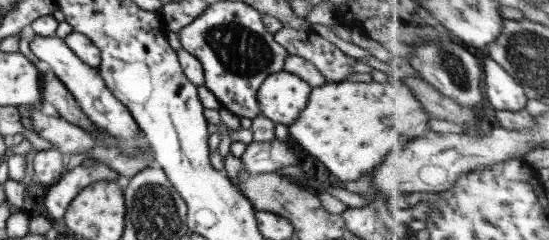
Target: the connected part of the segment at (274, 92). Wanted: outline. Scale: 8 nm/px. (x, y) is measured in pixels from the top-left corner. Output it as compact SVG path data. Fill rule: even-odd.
M283 69L267 75L256 95L260 115L274 124L290 126L307 105L310 91L305 80Z

